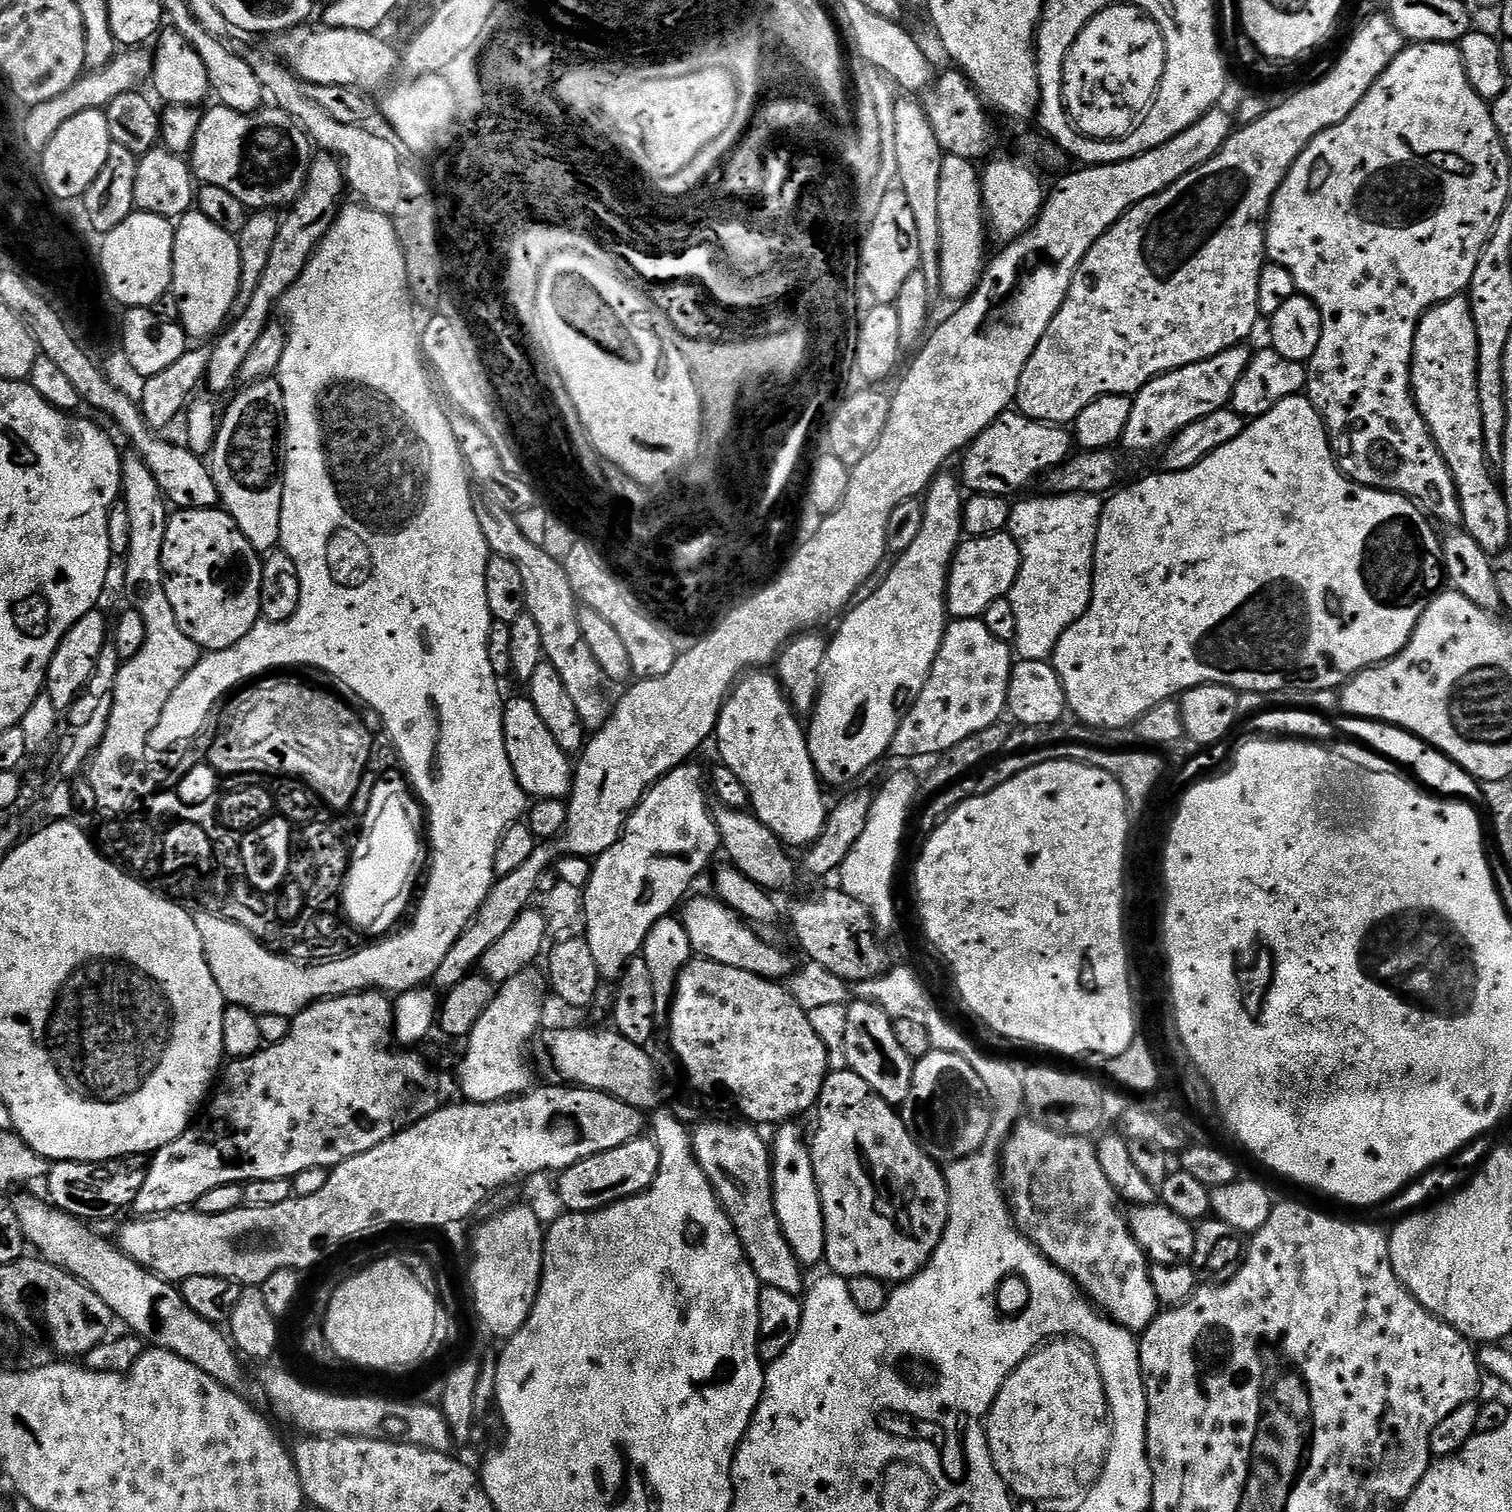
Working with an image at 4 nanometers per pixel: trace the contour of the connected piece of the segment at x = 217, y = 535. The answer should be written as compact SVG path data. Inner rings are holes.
M219 507L206 510L185 508L176 510L168 517L166 526L166 546L162 546L162 566L164 585L174 606L178 626L202 650L221 652L234 646L261 619L260 591L262 590L262 556L250 546L250 542L238 530L234 518Z

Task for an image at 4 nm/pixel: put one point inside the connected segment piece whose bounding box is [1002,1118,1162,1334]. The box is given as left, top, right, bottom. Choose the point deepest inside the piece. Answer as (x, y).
(1062, 1203)

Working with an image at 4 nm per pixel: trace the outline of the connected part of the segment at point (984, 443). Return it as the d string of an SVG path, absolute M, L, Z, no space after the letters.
M1018 410L1004 412L973 444L968 445L962 456L964 465L958 471L959 479L969 493L1011 497L1011 492L1022 491L1035 476L1036 479L1043 477L1049 468L1057 468L1068 459L1074 440L1064 432L1067 431L1063 427L1030 420Z

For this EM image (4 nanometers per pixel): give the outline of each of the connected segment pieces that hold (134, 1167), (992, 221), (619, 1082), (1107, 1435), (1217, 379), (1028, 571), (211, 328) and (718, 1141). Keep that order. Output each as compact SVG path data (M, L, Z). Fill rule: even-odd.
M147 1155L120 1156L116 1160L58 1160L51 1165L46 1177L48 1184L47 1199L66 1214L79 1220L112 1220L119 1212L128 1212L146 1182L148 1165Z
M1004 156L1001 160L992 160L985 168L982 168L980 178L980 190L984 194L984 210L987 223L990 225L990 232L1000 242L1017 240L1027 228L1032 227L1036 222L1036 215L1046 199L1046 184L1036 177L1032 168L1023 164L1025 161L1011 160Z
M560 1028L548 1036L548 1060L564 1079L561 1081L605 1092L641 1110L656 1110L662 1104L660 1076L648 1051L647 1047L622 1038L615 1030L595 1032L592 1028Z
M1048 1342L1037 1348L1031 1356L1027 1356L1006 1378L1002 1390L998 1390L998 1394L992 1403L992 1409L989 1410L986 1417L986 1431L988 1433L988 1449L992 1455L994 1466L1013 1497L1019 1498L1021 1501L1023 1501L1022 1499L1073 1499L1072 1501L1075 1501L1077 1498L1083 1497L1102 1474L1104 1463L1108 1461L1108 1446L1112 1443L1112 1425L1108 1415L1108 1399L1106 1398L1106 1390L1102 1382L1102 1374L1098 1370L1098 1362L1093 1358L1092 1353L1083 1344L1075 1344L1074 1342L1054 1342L1052 1344Z
M1237 346L1214 354L1214 358L1206 358L1153 378L1132 396L1130 422L1126 422L1123 447L1132 452L1163 449L1186 426L1206 418L1206 414L1214 414L1214 410L1229 407L1234 386L1238 386L1238 378L1242 378L1246 366L1252 361L1252 354L1251 347Z
M1090 492L1040 494L1037 500L1020 500L1012 504L1007 531L1016 539L1020 551L1020 569L1007 597L1018 617L1018 634L1014 652L1021 660L1051 661L1062 634L1088 609L1092 600L1092 559L1096 553L1096 535L1104 500Z
M199 210L187 212L176 224L170 292L173 297L176 295L176 308L180 311L178 323L193 341L211 341L233 315L240 285L240 259L236 241L237 237L233 233L210 222L210 218L206 218Z
M728 1120L697 1123L692 1132L692 1149L706 1178L712 1183L724 1213L730 1218L761 1285L799 1297L806 1288L805 1269L794 1250L790 1250L790 1242L786 1242L778 1222L772 1196L772 1153L769 1141L760 1137L759 1127L748 1122L740 1123L744 1124L731 1124Z

